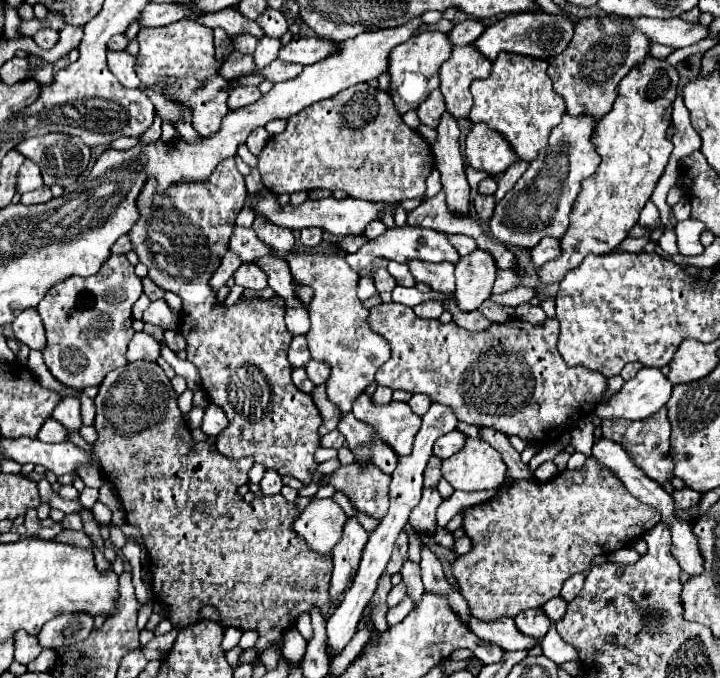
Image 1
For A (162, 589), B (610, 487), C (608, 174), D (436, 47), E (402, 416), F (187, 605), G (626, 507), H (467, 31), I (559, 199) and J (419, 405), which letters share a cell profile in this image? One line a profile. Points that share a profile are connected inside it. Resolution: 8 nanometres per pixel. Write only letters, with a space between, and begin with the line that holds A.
A F
B G
C
D
E
H
I
J

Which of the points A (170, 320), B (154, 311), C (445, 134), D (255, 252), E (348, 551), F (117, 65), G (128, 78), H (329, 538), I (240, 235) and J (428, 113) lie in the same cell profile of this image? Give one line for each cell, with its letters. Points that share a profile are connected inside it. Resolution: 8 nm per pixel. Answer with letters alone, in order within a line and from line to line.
A B
C
D I
E
F G
H
J

